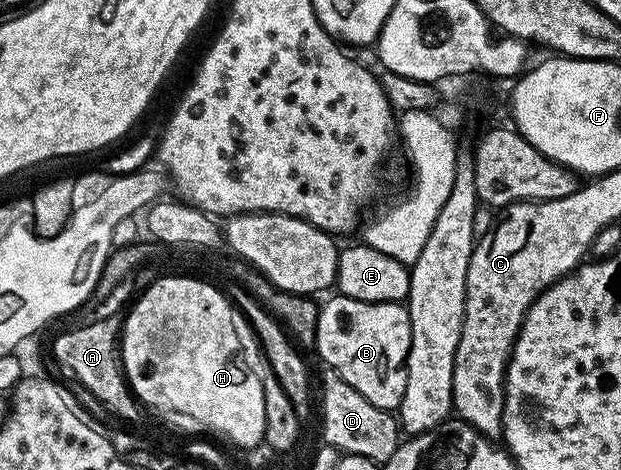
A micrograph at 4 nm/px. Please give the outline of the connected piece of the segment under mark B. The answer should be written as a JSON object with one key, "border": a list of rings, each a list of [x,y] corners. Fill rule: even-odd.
{"border":[[[334,295],[318,311],[316,353],[368,402],[394,411],[401,406],[406,386],[406,360],[410,350],[410,312],[405,304],[368,303]],[[394,329],[394,330],[390,330]],[[402,329],[402,333],[400,330]]]}

